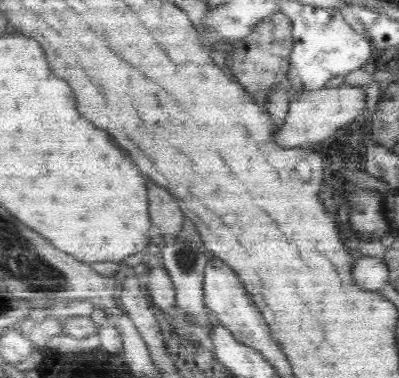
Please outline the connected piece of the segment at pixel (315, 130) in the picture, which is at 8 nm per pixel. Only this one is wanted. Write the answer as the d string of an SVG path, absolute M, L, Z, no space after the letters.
M342 83L337 88L315 90L300 98L291 99L284 118L278 123L279 136L276 140L284 142L288 147L314 147L316 142L333 137L338 129L352 123L352 120L362 114L366 108L366 92L356 85Z

